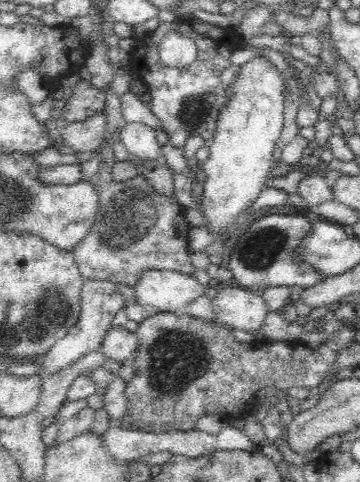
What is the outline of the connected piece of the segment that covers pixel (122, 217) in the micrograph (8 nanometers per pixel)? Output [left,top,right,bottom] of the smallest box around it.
[70,175,195,288]

